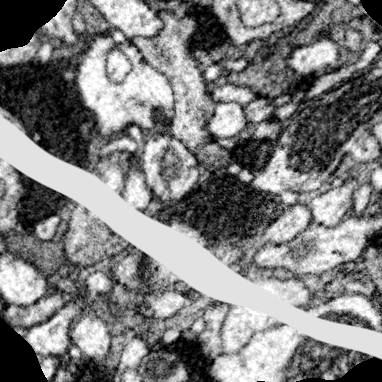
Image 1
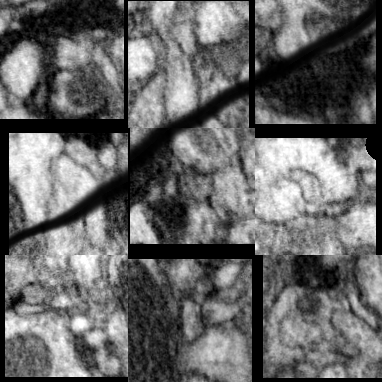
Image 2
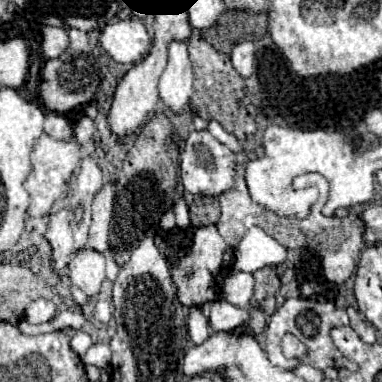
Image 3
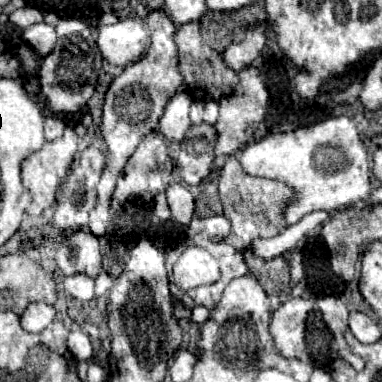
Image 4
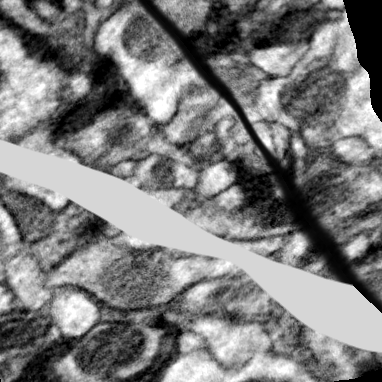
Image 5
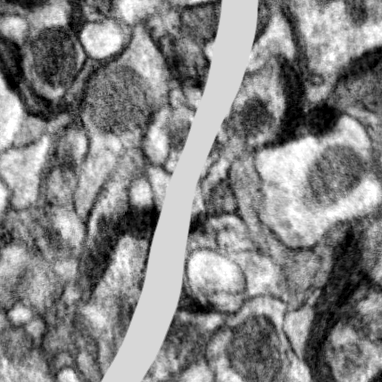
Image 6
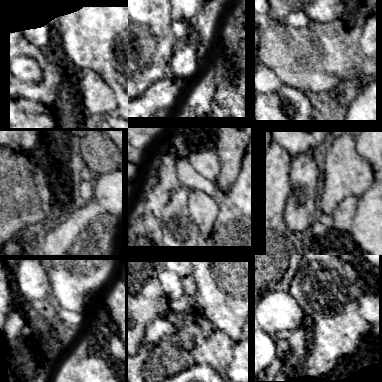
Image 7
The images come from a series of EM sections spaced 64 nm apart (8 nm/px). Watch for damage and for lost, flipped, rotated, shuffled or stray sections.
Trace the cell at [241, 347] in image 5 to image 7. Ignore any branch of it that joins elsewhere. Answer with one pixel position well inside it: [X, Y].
[347, 174]

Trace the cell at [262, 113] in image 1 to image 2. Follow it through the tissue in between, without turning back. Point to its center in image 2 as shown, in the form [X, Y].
[205, 289]

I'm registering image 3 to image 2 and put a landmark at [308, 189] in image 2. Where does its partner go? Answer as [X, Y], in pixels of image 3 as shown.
[324, 193]

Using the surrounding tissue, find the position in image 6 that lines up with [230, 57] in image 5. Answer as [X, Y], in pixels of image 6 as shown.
[320, 286]

